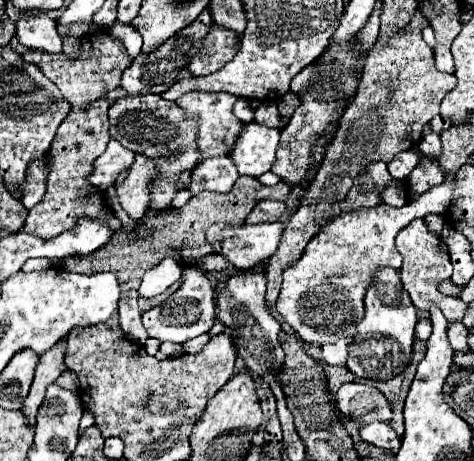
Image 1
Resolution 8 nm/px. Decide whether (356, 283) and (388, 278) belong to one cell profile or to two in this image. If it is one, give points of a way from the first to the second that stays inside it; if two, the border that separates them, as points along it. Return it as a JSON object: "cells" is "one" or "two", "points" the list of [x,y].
{"cells":"two","points":[[349,342],[355,339],[360,319],[363,319],[364,295],[367,293],[368,285],[372,282],[375,274],[380,270],[380,267],[399,269]]}

